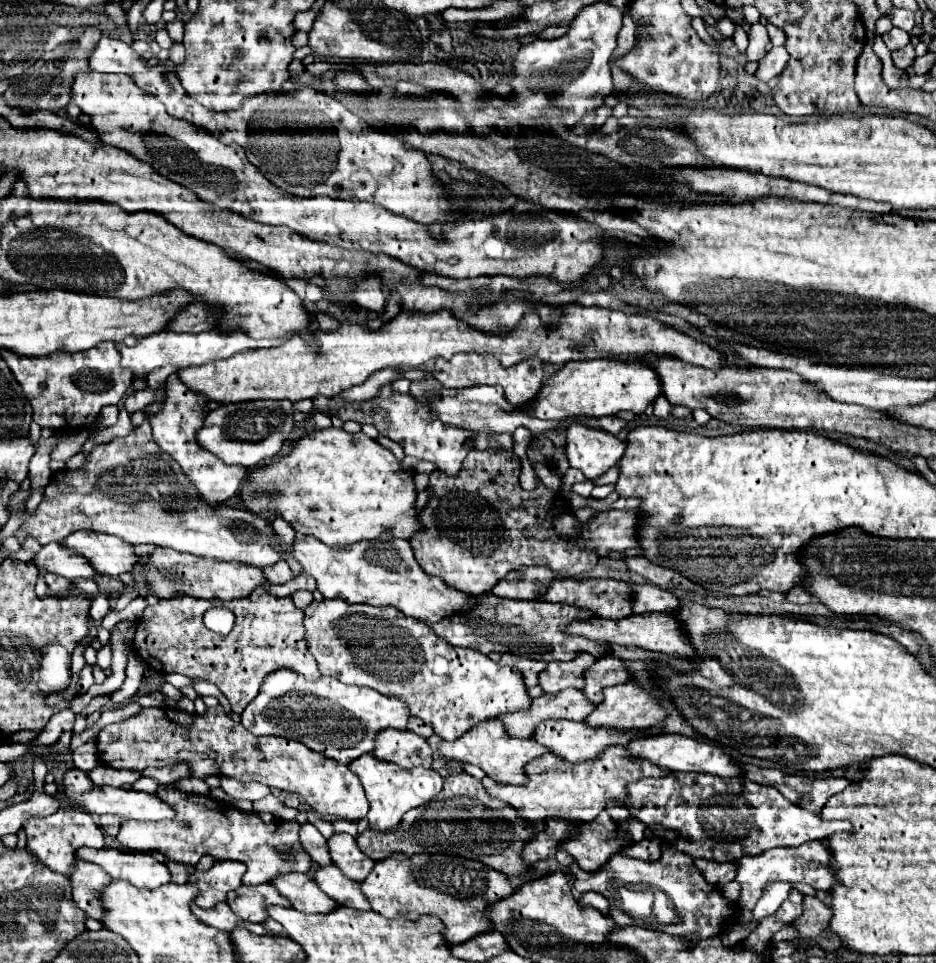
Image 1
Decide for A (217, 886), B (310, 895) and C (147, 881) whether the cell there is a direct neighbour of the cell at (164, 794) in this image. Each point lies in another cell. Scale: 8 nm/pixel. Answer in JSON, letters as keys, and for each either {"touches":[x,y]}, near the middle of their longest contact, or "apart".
{"A":{"touches":[235,861]},"B":{"touches":[287,873]},"C":{"touches":[135,852]}}

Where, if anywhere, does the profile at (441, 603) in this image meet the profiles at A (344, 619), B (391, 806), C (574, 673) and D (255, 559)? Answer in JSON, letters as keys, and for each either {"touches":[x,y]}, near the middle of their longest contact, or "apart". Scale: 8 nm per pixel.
{"A":{"touches":[365,604]},"B":"apart","C":"apart","D":{"touches":[272,547]}}

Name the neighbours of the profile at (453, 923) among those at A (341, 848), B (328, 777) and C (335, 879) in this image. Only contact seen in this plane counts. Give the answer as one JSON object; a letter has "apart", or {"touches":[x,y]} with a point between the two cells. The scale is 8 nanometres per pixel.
{"A":{"touches":[368,873]},"B":"apart","C":{"touches":[364,896]}}

